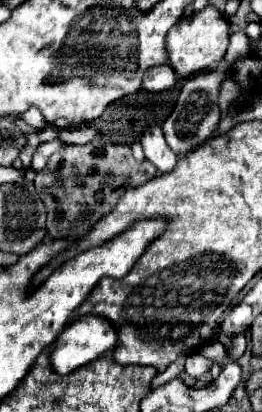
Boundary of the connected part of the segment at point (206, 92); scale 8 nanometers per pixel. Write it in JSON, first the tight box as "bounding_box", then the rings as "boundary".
{"bounding_box":[164,61,230,153],"boundary":[[[222,61],[210,73],[202,73],[202,75],[194,75],[190,79],[186,79],[170,117],[164,121],[166,141],[176,153],[186,153],[186,151],[202,145],[208,137],[212,137],[216,123],[220,121],[220,107],[216,103],[218,101],[218,87],[220,87],[222,79],[228,75],[228,69],[230,69],[230,65]]]}

